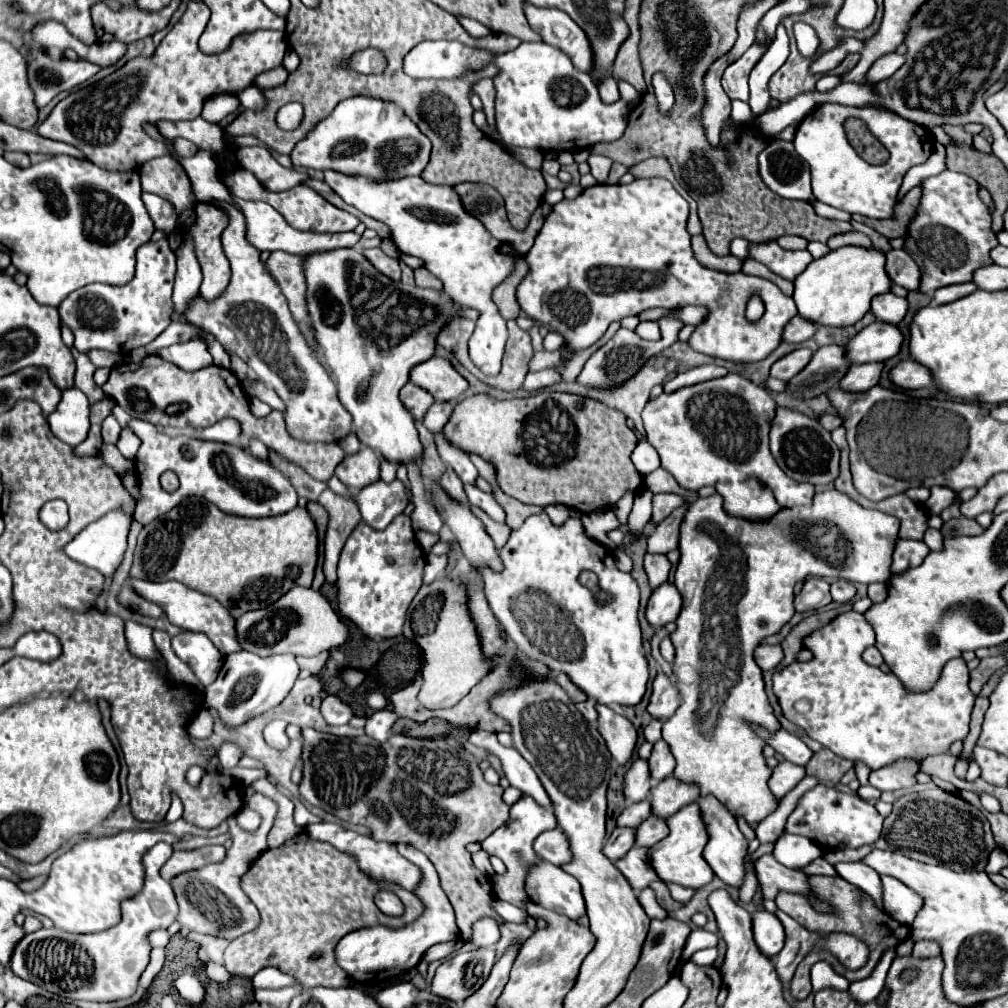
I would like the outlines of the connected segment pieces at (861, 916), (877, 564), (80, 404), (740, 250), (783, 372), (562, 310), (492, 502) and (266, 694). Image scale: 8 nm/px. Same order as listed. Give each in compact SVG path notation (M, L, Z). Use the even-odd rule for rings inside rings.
M812 875L812 877L808 879L808 885L810 885L810 895L792 895L792 893L780 891L780 895L776 895L776 899L774 899L776 905L778 905L778 909L782 909L784 913L788 913L792 919L796 919L802 927L806 927L806 929L810 929L810 931L820 931L820 933L844 931L844 933L850 933L850 935L854 935L854 937L860 937L860 939L862 939L864 943L868 943L868 947L870 947L870 963L866 963L866 967L862 967L862 969L858 969L858 971L848 971L848 969L842 967L840 961L836 961L834 955L830 955L830 953L826 953L826 951L822 951L822 953L818 953L818 951L810 953L810 955L798 965L796 975L794 975L792 985L790 985L792 997L796 997L796 999L800 999L800 1001L810 995L810 969L812 969L814 963L818 963L818 961L828 961L828 963L832 965L832 969L834 969L838 975L844 975L850 983L852 983L852 981L862 981L862 979L866 979L868 975L872 975L872 971L874 971L876 965L878 965L880 955L884 955L884 951L886 951L888 947L898 947L898 943L906 941L906 939L908 939L908 933L910 933L910 929L908 929L906 925L900 925L900 923L896 923L896 931L892 931L888 925L884 925L884 923L894 923L894 921L892 921L884 911L880 911L880 909L876 907L876 903L872 901L870 895L866 895L862 889L858 889L858 887L852 885L852 883L846 883L846 881L840 879L840 877ZM810 897L824 899L824 903L828 903L828 905L832 907L832 911L830 911L830 913L816 911L816 909L812 907L812 899L810 899Z
M830 489L830 491L822 491L822 493L816 493L814 495L814 501L810 507L794 507L794 509L780 509L778 515L766 523L750 523L750 521L742 521L742 519L736 519L736 517L730 517L726 515L726 511L722 509L722 497L716 493L716 495L710 495L706 499L696 499L696 501L690 501L688 505L688 511L684 513L684 519L680 523L680 563L678 563L678 571L676 571L676 589L680 591L682 595L682 611L680 611L680 617L676 619L676 625L678 629L670 635L672 643L674 643L674 649L676 649L676 661L674 665L680 667L680 665L690 665L696 673L698 673L698 679L694 683L678 683L678 689L682 693L682 705L676 709L676 713L664 723L662 727L662 739L670 745L670 751L676 759L676 769L674 769L674 777L684 781L684 783L692 783L692 785L698 785L700 787L700 795L714 795L716 799L720 799L732 815L744 815L744 819L748 823L754 823L754 821L762 821L766 819L776 807L778 803L774 801L774 795L770 793L768 789L768 779L770 779L770 767L766 765L764 761L764 755L762 755L762 747L766 745L760 737L756 737L750 727L746 725L748 721L752 723L758 723L762 727L768 727L770 731L776 731L780 727L778 719L774 717L772 713L772 707L768 703L768 697L766 697L766 691L764 691L764 681L762 681L762 669L756 665L752 653L754 649L758 647L758 643L768 637L768 635L774 635L780 631L780 627L790 621L790 617L794 615L794 585L810 575L816 575L816 577L832 577L832 579L846 579L846 581L852 581L852 583L886 583L890 579L890 565L892 565L892 553L894 553L894 545L898 541L898 531L900 531L900 519L892 517L892 515L886 515L886 513L880 513L880 511L874 511L874 509L864 509L862 505L858 505L856 501L852 501L848 495L836 491L836 489ZM786 521L790 525L790 541L784 541L786 539ZM708 527L712 527L712 549L708 549Z
M72 387L62 391L62 399L56 411L48 417L50 431L70 447L80 445L88 437L88 399L86 395Z
M734 239L732 245L730 245L730 253L740 257L740 259L746 259L748 257L749 244L745 239Z
M800 347L800 349L796 349L796 351L784 355L782 359L778 359L778 361L772 365L770 375L776 377L776 379L782 379L782 381L788 381L788 379L792 379L798 371L802 371L802 369L808 365L810 357L812 357L812 351L806 349L806 347Z
M634 179L628 185L594 185L584 189L576 199L562 199L552 205L534 247L524 257L530 269L520 281L516 297L520 309L528 317L542 325L550 325L564 339L562 365L568 363L574 353L594 345L612 321L620 321L626 315L638 315L650 307L704 307L708 313L688 339L688 343L704 355L734 363L750 363L768 357L768 353L780 345L784 325L798 313L794 299L784 295L768 279L746 275L742 271L720 273L702 267L692 255L686 219L688 203L668 179ZM750 293L758 293L766 305L766 313L756 323L748 321L744 315Z
M464 485L464 489L466 489L470 505L480 507L492 519L496 519L498 523L504 523L504 509L500 507L500 503L496 503L496 499L490 493L484 493L484 491L480 491L478 487L472 487L472 485Z
M238 651L224 659L218 679L206 687L204 705L214 707L228 729L238 729L250 719L278 707L288 697L296 677L298 677L298 663L294 655L258 657L246 651Z

